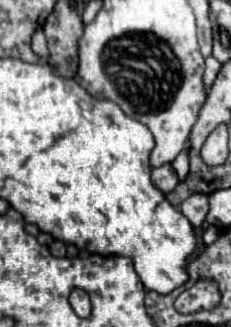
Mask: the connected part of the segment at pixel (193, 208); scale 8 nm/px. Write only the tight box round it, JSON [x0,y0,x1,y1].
[180,194,208,228]

